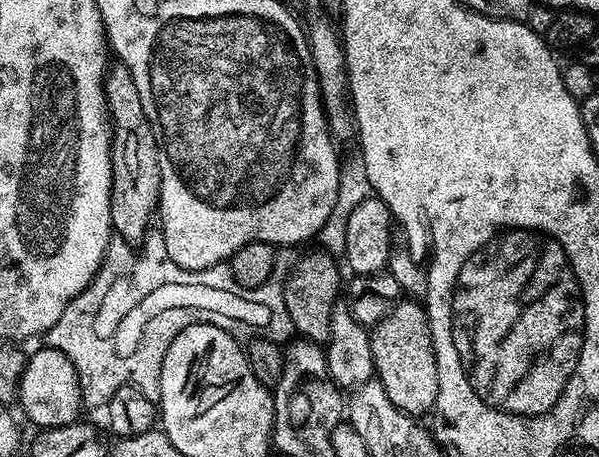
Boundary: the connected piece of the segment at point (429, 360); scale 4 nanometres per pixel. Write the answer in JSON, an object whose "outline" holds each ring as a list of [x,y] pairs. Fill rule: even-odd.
{"outline":[[[403,298],[396,308],[386,313],[371,332],[371,353],[375,363],[374,375],[385,386],[389,402],[409,416],[423,418],[437,402],[439,375],[435,347],[431,344],[431,325],[427,309],[418,299]]]}

